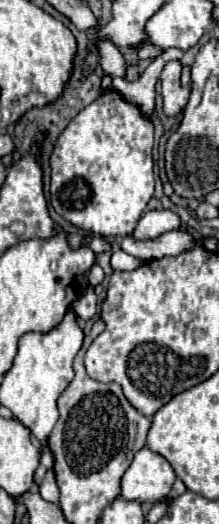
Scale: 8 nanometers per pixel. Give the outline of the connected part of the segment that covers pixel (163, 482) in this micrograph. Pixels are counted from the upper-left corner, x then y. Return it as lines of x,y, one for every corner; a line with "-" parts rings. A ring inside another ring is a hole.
142,447
136,451
130,467
122,475
120,497
150,503
162,501
168,497
174,479
176,475
170,463
162,455

